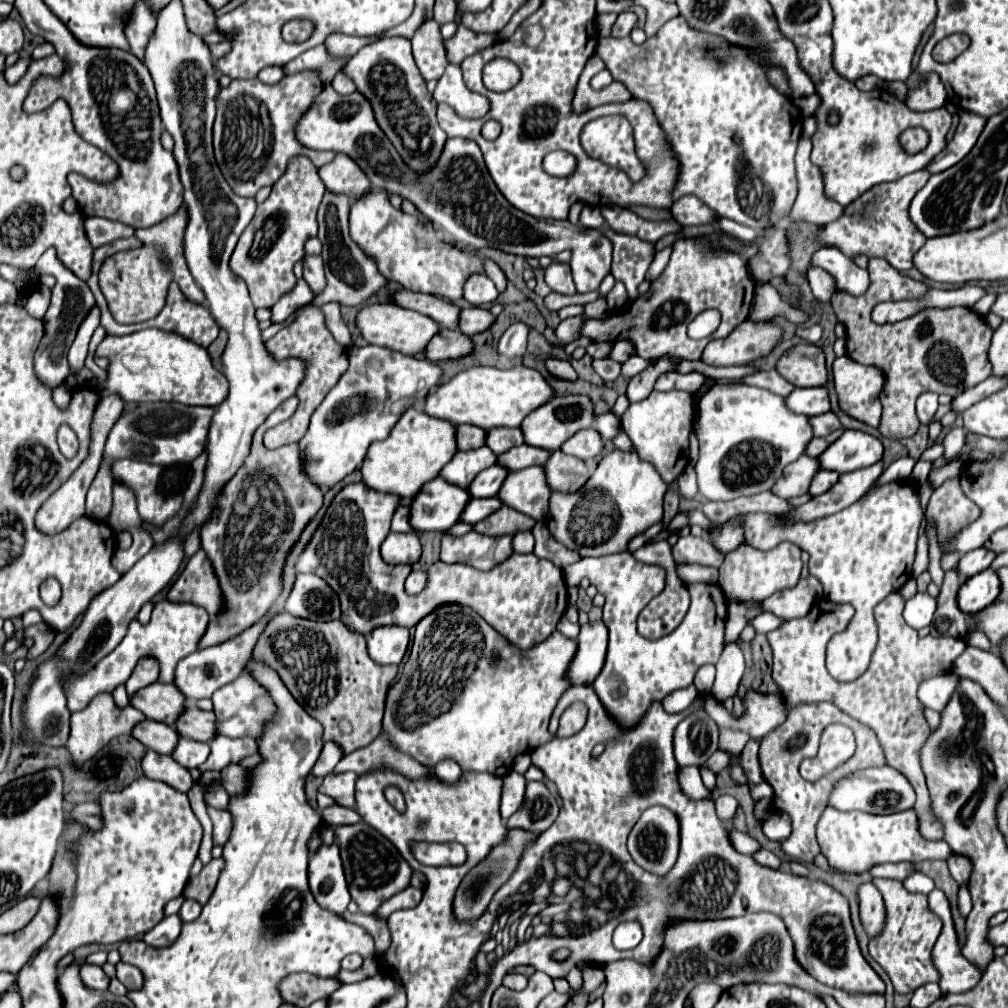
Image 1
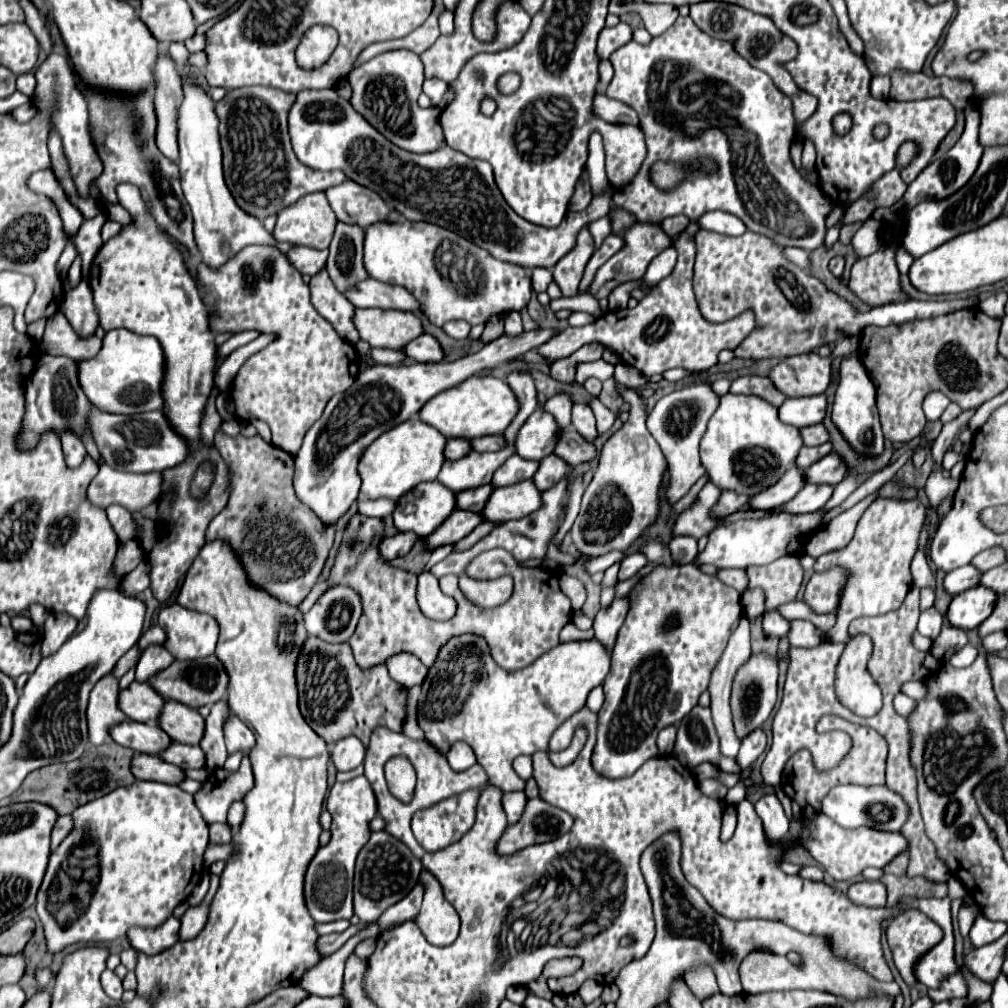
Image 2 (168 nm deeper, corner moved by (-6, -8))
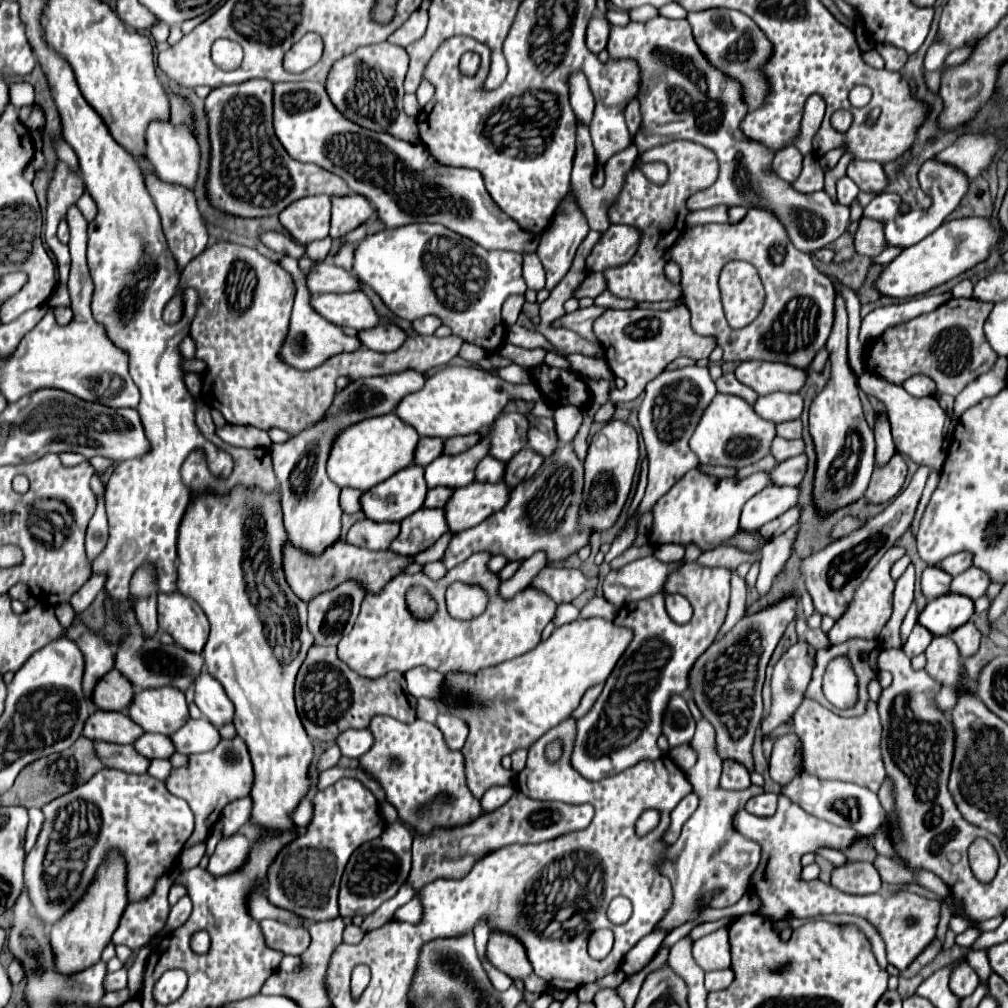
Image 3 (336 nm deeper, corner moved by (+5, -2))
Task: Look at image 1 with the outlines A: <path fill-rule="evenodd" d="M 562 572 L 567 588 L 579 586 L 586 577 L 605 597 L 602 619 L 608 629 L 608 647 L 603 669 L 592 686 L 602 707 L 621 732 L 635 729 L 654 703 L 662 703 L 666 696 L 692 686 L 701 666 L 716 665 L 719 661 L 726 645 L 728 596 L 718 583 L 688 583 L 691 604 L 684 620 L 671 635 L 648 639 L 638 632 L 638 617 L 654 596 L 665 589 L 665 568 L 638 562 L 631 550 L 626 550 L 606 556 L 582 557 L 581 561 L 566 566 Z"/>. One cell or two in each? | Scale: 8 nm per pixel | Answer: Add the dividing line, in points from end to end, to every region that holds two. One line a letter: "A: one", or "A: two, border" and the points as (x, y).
A: one

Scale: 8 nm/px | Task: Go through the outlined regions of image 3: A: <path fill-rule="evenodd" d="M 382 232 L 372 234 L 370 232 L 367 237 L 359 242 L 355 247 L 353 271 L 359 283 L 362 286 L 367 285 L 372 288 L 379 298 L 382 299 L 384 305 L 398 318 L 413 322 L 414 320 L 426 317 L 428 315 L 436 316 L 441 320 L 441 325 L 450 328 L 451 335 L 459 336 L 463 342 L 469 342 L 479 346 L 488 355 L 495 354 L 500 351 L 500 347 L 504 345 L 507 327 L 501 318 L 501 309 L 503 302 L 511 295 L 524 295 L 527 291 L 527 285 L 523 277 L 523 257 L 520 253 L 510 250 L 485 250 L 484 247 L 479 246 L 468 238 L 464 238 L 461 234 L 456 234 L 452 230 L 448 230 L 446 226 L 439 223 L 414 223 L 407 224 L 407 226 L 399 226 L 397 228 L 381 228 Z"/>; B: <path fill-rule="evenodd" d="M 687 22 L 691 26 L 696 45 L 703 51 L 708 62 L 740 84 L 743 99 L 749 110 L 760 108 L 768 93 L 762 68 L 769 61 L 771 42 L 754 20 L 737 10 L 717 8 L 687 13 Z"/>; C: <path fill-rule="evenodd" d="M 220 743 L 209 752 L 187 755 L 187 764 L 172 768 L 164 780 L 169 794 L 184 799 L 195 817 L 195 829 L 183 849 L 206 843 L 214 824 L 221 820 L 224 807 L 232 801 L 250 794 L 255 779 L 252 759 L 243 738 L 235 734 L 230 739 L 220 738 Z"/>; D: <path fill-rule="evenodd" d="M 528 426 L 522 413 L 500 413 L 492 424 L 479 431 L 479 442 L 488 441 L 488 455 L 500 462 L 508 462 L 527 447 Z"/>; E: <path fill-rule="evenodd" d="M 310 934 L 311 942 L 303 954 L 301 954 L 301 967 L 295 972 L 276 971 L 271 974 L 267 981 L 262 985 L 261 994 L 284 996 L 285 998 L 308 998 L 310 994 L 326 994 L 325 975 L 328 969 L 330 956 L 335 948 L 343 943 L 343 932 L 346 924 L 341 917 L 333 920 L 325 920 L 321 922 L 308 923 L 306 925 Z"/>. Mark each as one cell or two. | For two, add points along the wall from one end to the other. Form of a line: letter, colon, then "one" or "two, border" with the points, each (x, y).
A: one
B: one
C: one
D: one
E: one

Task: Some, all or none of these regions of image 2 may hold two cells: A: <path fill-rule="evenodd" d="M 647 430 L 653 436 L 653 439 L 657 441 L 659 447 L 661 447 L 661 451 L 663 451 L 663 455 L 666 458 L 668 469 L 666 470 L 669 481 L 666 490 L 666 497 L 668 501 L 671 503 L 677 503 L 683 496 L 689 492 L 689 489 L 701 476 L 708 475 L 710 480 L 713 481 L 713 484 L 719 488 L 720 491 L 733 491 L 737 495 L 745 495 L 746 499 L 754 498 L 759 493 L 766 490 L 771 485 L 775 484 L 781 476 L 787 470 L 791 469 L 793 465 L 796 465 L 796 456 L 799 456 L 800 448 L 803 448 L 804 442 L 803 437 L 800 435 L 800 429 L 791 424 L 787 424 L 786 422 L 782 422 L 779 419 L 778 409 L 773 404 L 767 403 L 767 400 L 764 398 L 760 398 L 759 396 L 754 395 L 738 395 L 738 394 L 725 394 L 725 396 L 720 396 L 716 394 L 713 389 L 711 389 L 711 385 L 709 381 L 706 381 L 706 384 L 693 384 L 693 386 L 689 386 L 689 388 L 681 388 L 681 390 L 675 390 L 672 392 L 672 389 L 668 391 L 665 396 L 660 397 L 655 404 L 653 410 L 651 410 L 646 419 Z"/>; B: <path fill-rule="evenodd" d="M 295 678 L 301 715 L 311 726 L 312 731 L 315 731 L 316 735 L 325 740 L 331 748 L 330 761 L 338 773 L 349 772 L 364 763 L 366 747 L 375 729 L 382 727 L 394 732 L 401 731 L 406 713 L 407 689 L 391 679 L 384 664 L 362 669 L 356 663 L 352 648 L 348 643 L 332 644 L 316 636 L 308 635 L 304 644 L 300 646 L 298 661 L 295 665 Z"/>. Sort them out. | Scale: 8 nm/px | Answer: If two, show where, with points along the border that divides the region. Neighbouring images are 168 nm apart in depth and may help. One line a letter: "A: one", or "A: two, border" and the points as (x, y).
A: two, border (720, 397), (706, 423), (699, 442), (699, 458), (706, 474)
B: two, border (330, 747), (347, 735), (355, 735), (365, 747)

